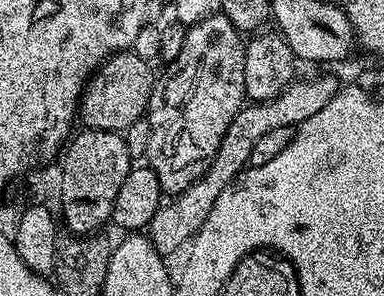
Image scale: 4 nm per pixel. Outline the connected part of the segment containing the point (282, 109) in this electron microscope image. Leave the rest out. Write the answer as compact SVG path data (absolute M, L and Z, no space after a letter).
M325 74L322 78L298 77L287 89L266 102L253 102L242 106L241 111L227 124L227 132L223 132L223 140L219 140L219 152L215 152L205 174L195 184L191 184L182 194L170 197L155 212L155 216L147 227L151 235L154 248L162 256L170 256L177 249L188 247L193 237L203 228L207 216L211 216L211 208L215 208L215 200L223 196L223 192L249 166L251 152L255 144L267 132L274 128L294 128L301 125L303 120L315 116L337 94L339 82L331 75Z

